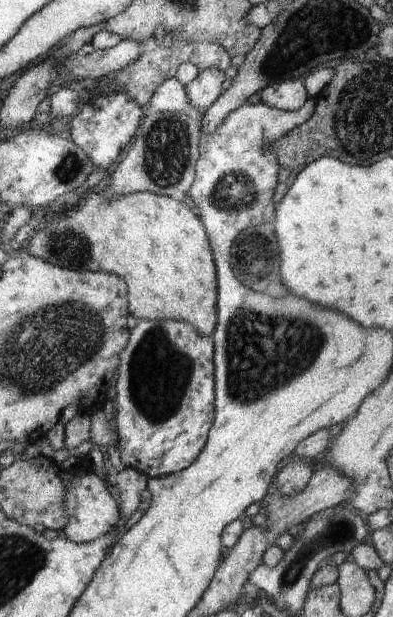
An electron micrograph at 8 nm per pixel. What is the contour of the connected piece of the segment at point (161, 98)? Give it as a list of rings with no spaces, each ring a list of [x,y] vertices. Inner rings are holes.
[[[176,78],[167,79],[160,87],[157,87],[151,97],[150,104],[150,112],[187,112],[198,120],[204,115],[202,111],[195,111],[196,108],[191,106],[189,99],[187,99],[185,86],[181,85]]]

